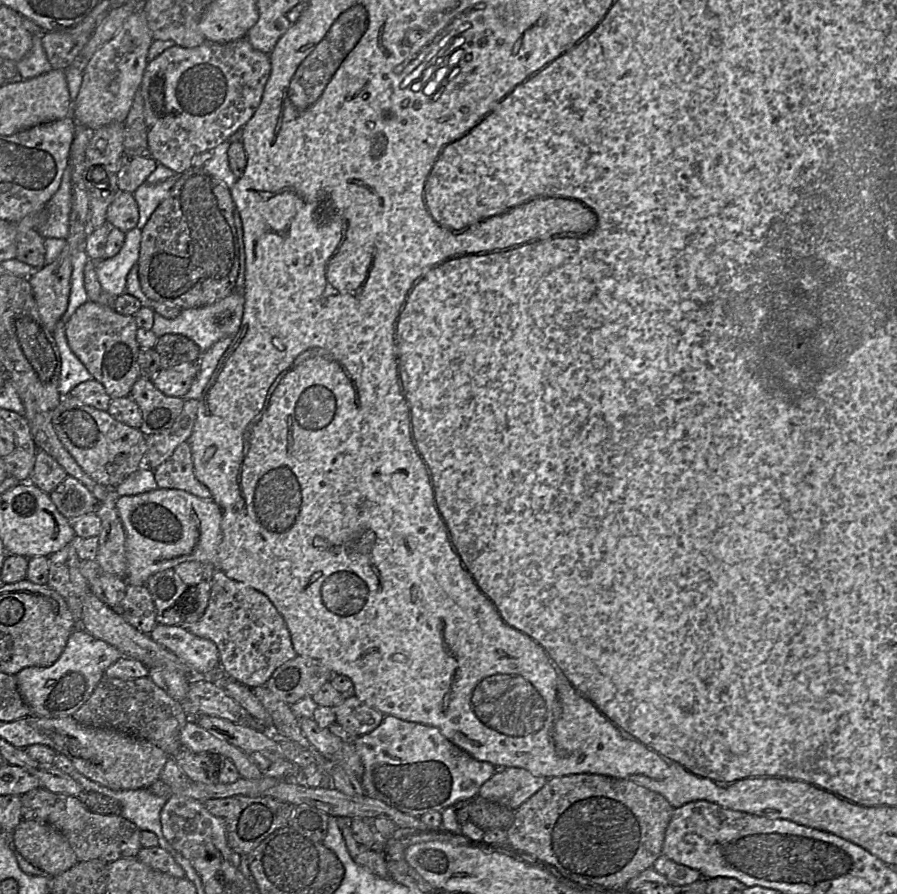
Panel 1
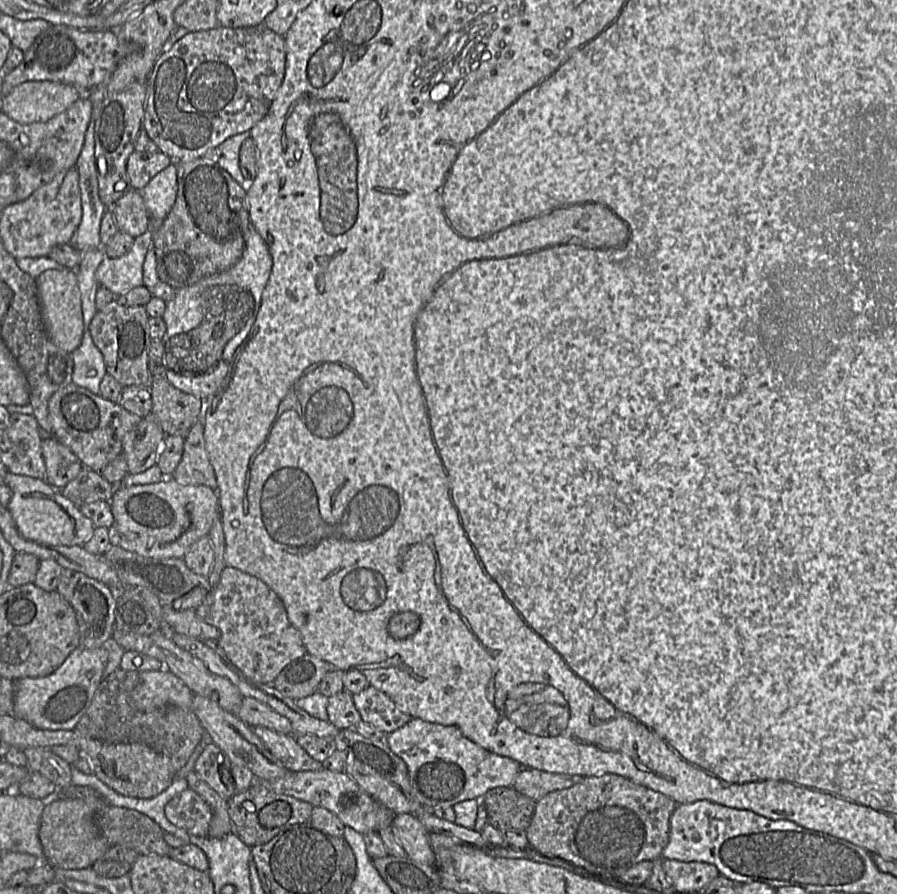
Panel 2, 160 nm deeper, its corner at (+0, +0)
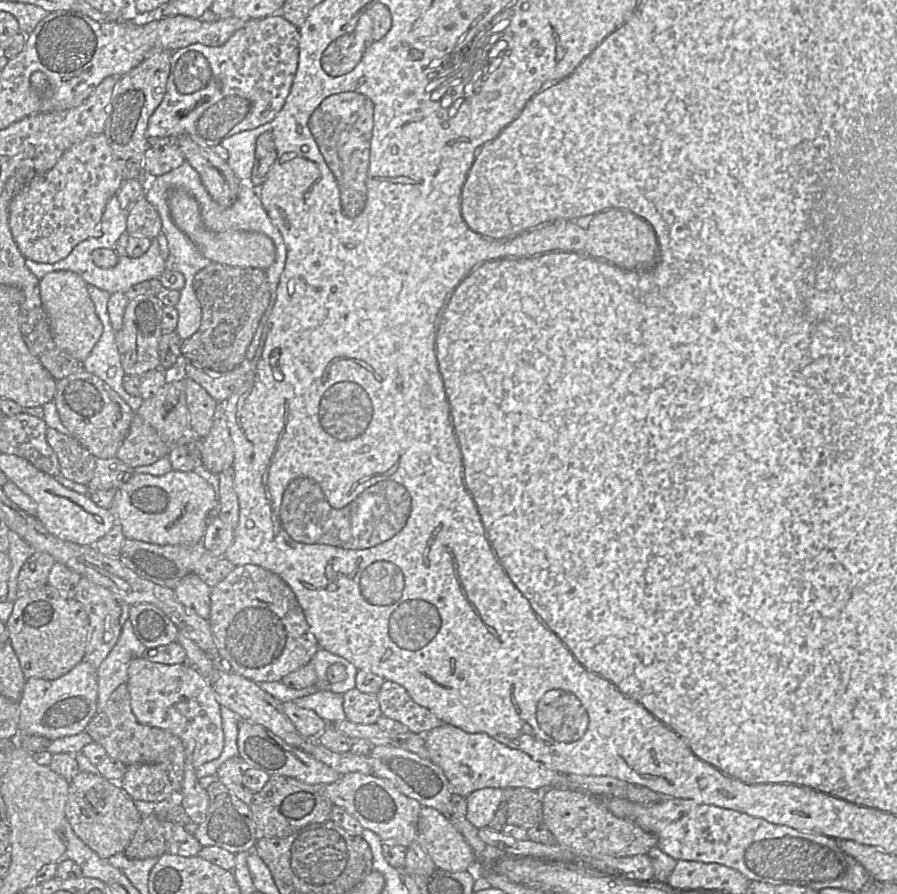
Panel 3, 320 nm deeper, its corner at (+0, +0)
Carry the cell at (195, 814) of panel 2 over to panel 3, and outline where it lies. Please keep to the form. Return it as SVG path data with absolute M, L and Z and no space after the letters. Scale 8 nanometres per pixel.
M140 657L129 665L127 687L131 710L141 724L171 732L183 742L186 759L184 779L179 791L180 804L190 822L196 825L203 823L209 807L205 788L216 779L199 779L196 770L217 759L224 747L221 705L212 686L190 664L166 665Z

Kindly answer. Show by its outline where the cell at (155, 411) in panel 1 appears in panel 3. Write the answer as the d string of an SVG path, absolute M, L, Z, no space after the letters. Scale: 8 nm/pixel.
M184 378L184 385L191 431L198 437L204 438L213 425L218 402L195 381Z

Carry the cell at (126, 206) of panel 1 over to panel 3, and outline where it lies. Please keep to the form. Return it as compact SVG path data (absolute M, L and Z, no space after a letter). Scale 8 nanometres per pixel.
M144 197L130 209L127 218L129 235L156 239L162 232L162 221L155 207Z

